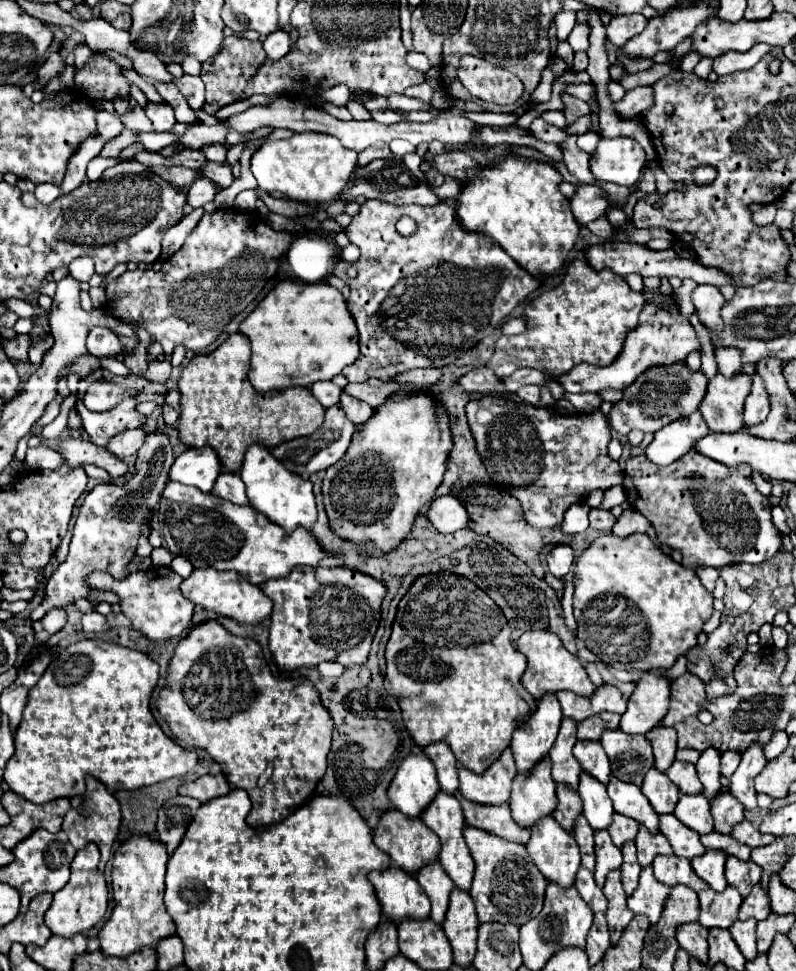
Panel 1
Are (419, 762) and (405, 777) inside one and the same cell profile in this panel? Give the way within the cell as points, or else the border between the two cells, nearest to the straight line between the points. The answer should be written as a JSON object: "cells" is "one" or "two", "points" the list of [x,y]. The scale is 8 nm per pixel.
{"cells":"one","points":[[416,773]]}

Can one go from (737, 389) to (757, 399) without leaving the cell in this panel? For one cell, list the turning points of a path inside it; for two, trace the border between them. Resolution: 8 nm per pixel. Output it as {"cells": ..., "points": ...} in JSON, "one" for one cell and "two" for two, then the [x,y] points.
{"cells":"two","points":[[745,425],[743,421],[744,404],[746,398],[748,397],[748,394],[751,392],[752,389],[753,374]]}

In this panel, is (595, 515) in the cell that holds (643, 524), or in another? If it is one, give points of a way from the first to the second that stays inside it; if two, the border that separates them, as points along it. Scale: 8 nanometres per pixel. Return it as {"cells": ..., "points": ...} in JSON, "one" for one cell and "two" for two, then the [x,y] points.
{"cells":"two","points":[[611,533],[613,525],[616,523],[617,519]]}

